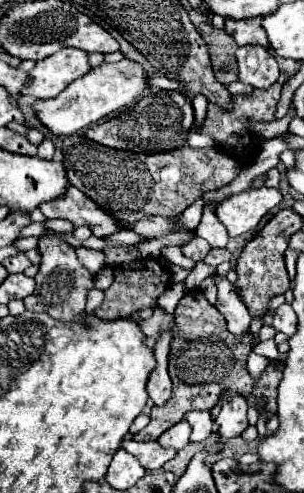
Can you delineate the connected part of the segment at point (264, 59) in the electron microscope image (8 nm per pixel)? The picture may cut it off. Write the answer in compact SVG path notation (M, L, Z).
M240 46L236 50L236 60L240 82L252 84L254 88L266 90L280 76L274 56L264 46Z

